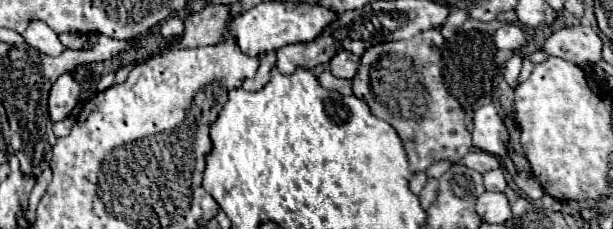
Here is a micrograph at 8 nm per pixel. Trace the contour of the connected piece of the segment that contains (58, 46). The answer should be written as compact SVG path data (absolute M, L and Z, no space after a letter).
M33 20L27 30L23 32L23 38L29 46L37 48L39 52L43 54L49 54L49 56L59 56L61 52L65 52L65 46L59 42L57 34L41 20Z

